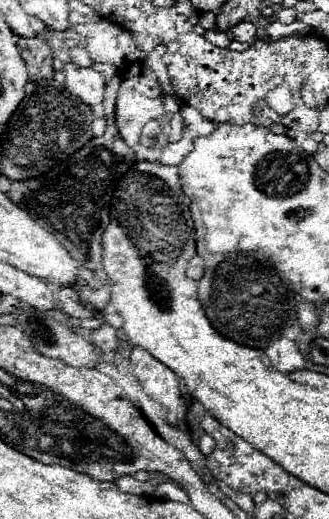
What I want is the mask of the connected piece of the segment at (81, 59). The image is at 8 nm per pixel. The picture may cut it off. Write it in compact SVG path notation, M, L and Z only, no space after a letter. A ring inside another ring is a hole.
M76 46L76 48L72 50L72 62L78 64L80 68L90 68L90 66L94 66L94 60L90 58L88 50L84 50L84 48L80 48L80 46Z

